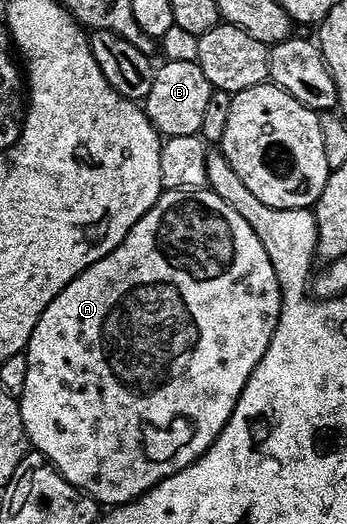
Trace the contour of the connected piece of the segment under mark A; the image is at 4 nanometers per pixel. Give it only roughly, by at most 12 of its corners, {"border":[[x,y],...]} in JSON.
{"border":[[164,189],[40,313],[31,448],[101,506],[212,446],[262,239]]}

